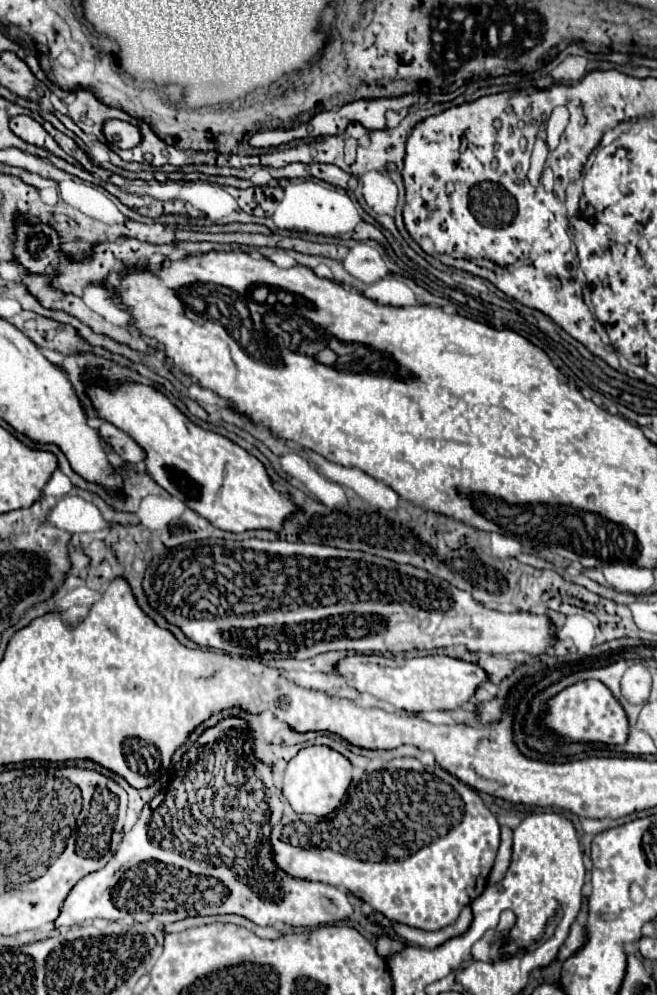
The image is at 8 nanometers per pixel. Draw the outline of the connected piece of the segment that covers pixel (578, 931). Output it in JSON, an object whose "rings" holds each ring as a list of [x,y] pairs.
{"rings":[[[574,923],[574,925],[570,927],[570,933],[568,933],[566,941],[564,941],[564,943],[562,943],[562,947],[560,947],[558,959],[560,959],[560,961],[568,959],[572,953],[576,953],[576,951],[582,947],[582,943],[584,943],[584,941],[586,941],[586,937],[584,937],[584,925]]]}

